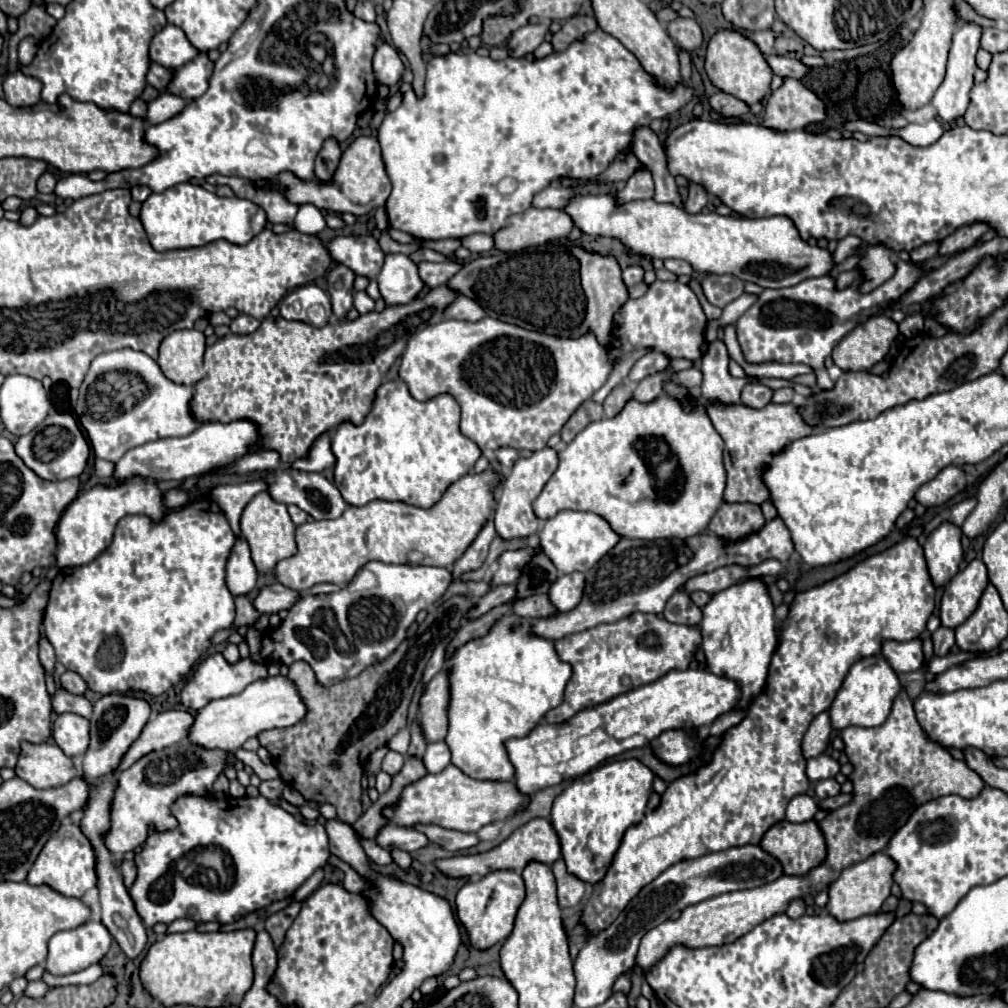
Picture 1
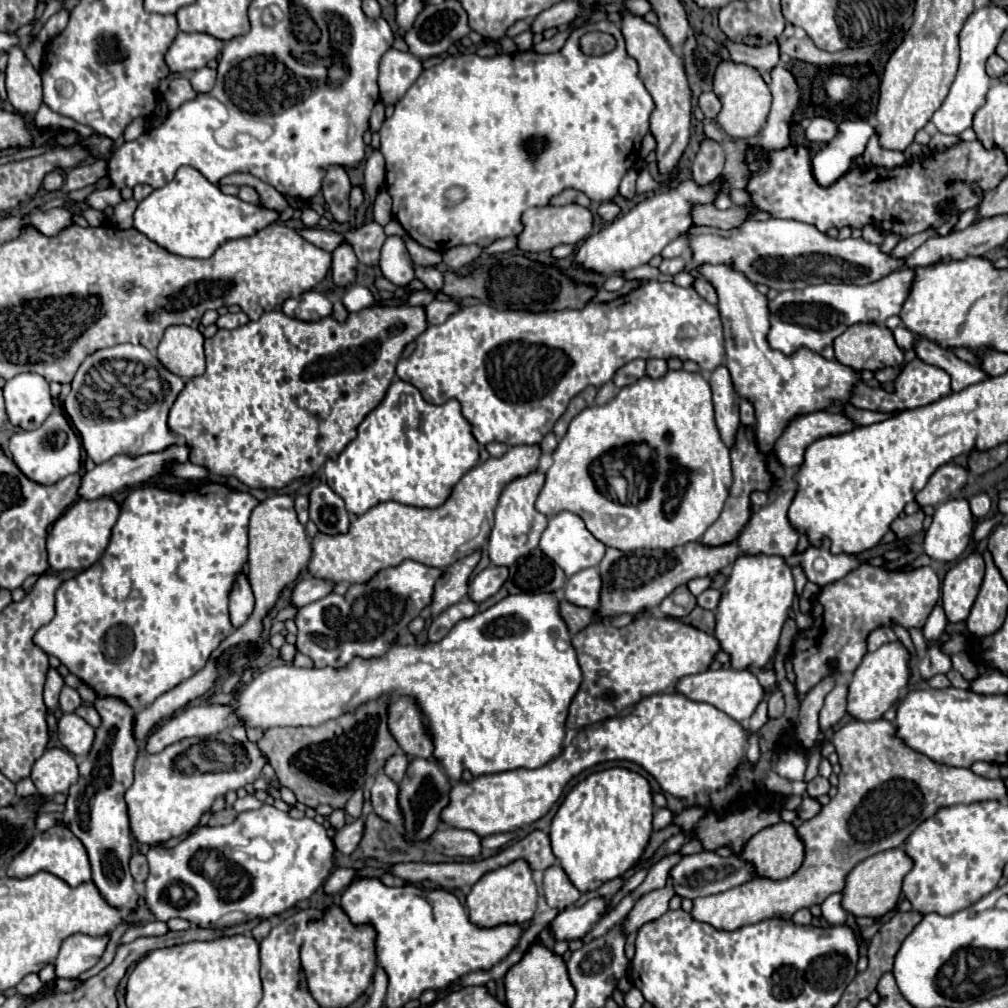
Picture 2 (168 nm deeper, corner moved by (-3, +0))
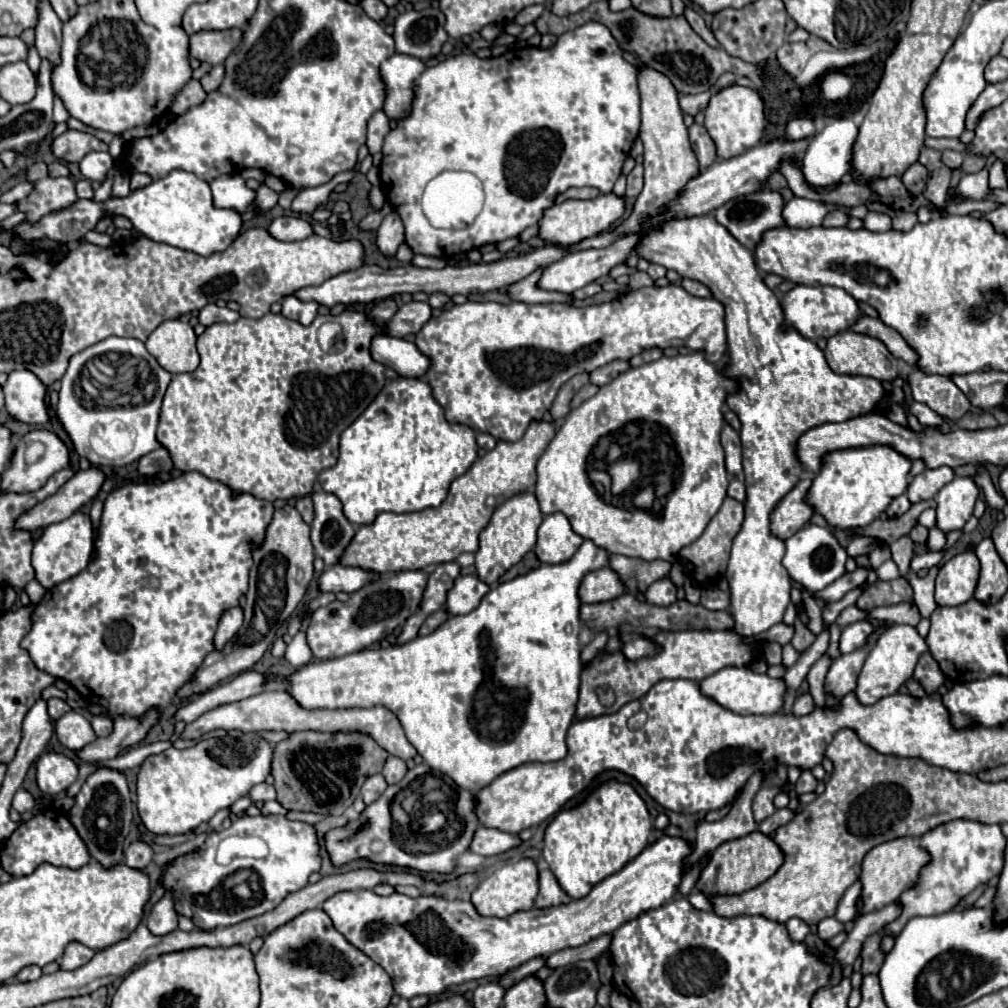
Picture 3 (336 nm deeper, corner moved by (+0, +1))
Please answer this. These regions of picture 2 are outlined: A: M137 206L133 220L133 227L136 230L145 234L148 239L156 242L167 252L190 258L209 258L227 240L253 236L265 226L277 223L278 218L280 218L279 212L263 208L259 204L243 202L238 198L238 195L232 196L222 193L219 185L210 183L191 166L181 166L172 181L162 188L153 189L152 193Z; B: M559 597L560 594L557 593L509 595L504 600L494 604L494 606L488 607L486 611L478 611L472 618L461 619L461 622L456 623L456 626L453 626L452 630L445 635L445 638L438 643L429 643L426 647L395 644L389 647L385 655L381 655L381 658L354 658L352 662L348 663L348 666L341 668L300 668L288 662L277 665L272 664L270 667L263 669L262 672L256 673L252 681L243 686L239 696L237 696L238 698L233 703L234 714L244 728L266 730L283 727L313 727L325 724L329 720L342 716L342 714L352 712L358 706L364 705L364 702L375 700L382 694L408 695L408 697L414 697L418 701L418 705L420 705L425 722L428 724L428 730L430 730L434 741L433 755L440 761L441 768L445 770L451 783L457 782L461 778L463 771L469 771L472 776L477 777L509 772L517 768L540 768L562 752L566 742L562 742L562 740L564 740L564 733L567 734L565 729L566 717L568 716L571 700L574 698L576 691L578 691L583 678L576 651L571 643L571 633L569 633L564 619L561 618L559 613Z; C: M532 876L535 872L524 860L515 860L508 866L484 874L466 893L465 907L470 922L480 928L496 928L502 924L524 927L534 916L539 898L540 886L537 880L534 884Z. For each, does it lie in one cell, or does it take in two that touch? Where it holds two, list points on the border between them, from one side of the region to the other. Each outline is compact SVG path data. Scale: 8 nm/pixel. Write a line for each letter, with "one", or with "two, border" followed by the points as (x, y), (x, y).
A: one
B: one
C: one

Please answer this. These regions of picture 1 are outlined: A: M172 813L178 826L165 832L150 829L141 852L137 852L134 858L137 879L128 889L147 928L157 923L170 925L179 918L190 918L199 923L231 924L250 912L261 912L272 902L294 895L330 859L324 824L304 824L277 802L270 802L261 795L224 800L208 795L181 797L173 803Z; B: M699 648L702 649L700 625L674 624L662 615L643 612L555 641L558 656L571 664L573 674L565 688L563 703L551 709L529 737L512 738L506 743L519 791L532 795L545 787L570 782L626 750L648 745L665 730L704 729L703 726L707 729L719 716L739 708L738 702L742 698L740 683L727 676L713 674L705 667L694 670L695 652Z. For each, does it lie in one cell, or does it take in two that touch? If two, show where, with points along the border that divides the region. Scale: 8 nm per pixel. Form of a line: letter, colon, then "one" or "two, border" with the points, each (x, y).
A: one
B: two, border (692, 666), (671, 669), (651, 683), (582, 709), (566, 721), (544, 721)

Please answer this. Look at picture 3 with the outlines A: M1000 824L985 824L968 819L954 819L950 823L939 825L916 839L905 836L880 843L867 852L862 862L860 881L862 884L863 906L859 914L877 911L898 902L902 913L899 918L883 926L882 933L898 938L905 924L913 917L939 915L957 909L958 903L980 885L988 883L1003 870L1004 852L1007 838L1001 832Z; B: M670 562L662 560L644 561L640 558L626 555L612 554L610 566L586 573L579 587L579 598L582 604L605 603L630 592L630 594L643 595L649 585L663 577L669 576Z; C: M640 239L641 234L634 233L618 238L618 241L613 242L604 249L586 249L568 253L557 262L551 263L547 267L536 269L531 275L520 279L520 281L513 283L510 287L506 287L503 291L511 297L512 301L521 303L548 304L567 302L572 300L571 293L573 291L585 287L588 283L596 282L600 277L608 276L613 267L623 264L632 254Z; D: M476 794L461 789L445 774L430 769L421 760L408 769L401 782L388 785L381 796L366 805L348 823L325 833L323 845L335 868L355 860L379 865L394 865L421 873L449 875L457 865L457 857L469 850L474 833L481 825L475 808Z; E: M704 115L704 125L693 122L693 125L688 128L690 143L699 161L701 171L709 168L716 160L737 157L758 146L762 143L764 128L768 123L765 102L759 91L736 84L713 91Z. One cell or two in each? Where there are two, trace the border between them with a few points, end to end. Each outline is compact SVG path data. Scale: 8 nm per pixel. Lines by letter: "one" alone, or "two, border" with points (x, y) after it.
A: two, border (917, 839), (929, 853), (930, 860), (919, 871), (918, 880), (897, 899), (898, 901)
B: two, border (609, 567), (617, 573), (620, 581), (628, 591)
C: two, border (543, 268), (536, 281), (536, 284), (541, 289), (570, 294)
D: one
E: two, border (704, 125), (714, 144), (718, 159)

